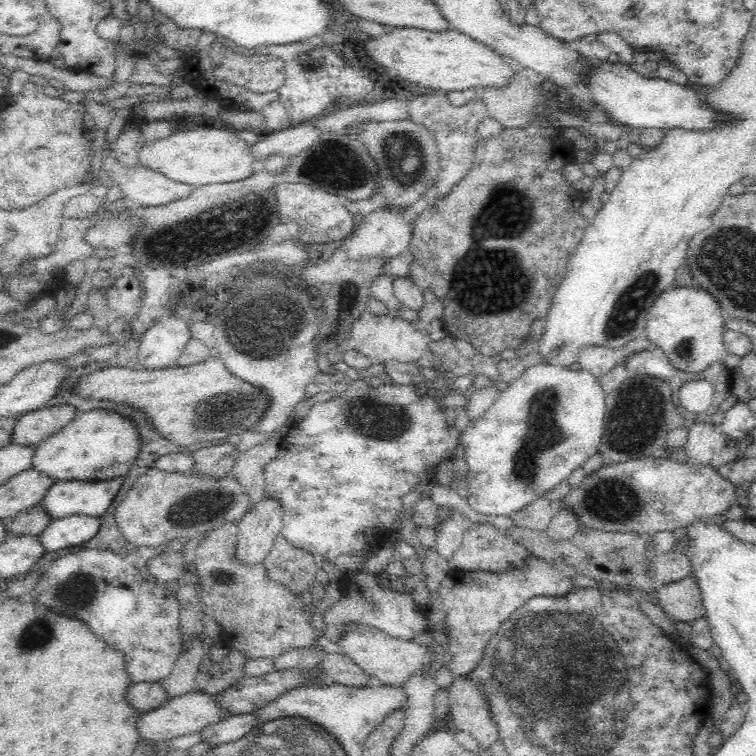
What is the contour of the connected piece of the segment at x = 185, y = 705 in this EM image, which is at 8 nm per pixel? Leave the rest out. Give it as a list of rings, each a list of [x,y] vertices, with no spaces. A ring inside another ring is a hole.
[[[194,690],[188,694],[171,697],[152,710],[140,712],[136,717],[135,727],[140,739],[162,743],[177,736],[200,732],[203,728],[216,724],[222,716],[225,714],[215,704],[212,695]]]

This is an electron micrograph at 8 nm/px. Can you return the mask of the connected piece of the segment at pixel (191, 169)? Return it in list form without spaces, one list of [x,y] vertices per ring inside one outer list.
[[[216,124],[183,127],[170,136],[144,143],[139,152],[139,163],[146,168],[151,168],[154,172],[163,174],[168,180],[190,184],[192,187],[199,187],[202,184],[229,183],[248,178],[256,171],[252,169],[254,160],[249,153],[250,147],[250,144],[246,144],[246,141],[236,136],[234,130],[230,128],[223,128]]]

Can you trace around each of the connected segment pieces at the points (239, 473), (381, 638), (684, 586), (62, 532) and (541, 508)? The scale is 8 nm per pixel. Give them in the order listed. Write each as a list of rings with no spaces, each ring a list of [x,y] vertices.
[[[280,437],[260,441],[256,446],[238,455],[233,468],[233,477],[249,498],[249,506],[258,504],[263,499],[265,480],[263,466],[276,459],[281,446]]]
[[[348,623],[335,643],[366,676],[382,685],[401,686],[413,672],[419,671],[422,667],[425,669],[428,663],[434,662],[434,653],[429,652],[427,646],[414,643],[412,640],[392,638],[385,632],[362,623]]]
[[[692,574],[673,583],[658,585],[655,596],[673,622],[681,620],[690,624],[695,618],[705,616],[698,581]]]
[[[66,516],[51,520],[37,539],[44,553],[56,552],[90,540],[96,534],[98,527],[98,516]]]
[[[542,496],[526,507],[513,512],[509,517],[512,519],[512,525],[516,528],[544,531],[550,526],[556,513],[556,505]]]

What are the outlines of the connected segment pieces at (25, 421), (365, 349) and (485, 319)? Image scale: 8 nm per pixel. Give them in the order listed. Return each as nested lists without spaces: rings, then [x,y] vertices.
[[[59,403],[21,415],[15,420],[9,444],[37,446],[72,422],[76,413],[71,404]]]
[[[366,312],[352,327],[351,337],[356,341],[356,351],[368,359],[375,359],[384,364],[389,361],[400,363],[416,363],[421,360],[429,350],[430,334],[427,331],[414,331],[409,322],[400,318],[382,315],[380,317]]]
[[[538,111],[537,115],[534,116],[533,120],[530,120],[528,124],[526,124],[522,128],[503,128],[503,131],[497,136],[492,137],[490,140],[479,140],[476,145],[476,149],[474,151],[474,158],[473,163],[470,169],[470,172],[466,174],[466,176],[463,176],[459,181],[458,184],[455,184],[452,187],[452,190],[450,192],[447,192],[446,195],[440,195],[435,199],[435,202],[430,204],[429,207],[424,209],[415,219],[412,221],[412,226],[410,229],[410,242],[409,245],[406,248],[405,252],[408,252],[412,255],[412,261],[410,262],[410,266],[408,268],[408,277],[409,281],[412,281],[413,284],[422,291],[422,293],[426,291],[430,291],[431,293],[434,293],[434,299],[438,301],[442,307],[444,307],[444,310],[442,310],[442,322],[446,324],[446,328],[448,329],[449,335],[451,338],[459,339],[462,341],[466,341],[468,344],[472,345],[474,347],[474,350],[476,351],[476,355],[482,355],[484,357],[493,357],[496,355],[499,355],[505,351],[513,350],[519,347],[521,342],[527,338],[530,335],[530,326],[532,324],[532,321],[538,318],[545,318],[546,314],[548,314],[550,310],[550,306],[552,304],[552,300],[554,299],[554,292],[556,292],[556,288],[558,288],[558,284],[564,280],[564,274],[566,274],[567,270],[567,264],[569,261],[569,258],[573,255],[573,252],[575,251],[575,247],[577,247],[580,244],[580,241],[582,239],[582,236],[570,236],[570,238],[564,238],[564,236],[568,236],[568,232],[572,230],[572,222],[574,222],[574,218],[580,218],[580,216],[576,216],[576,214],[572,214],[570,216],[570,212],[572,210],[576,210],[578,208],[578,204],[582,202],[578,202],[578,200],[572,200],[574,198],[574,192],[572,190],[562,190],[562,184],[564,184],[564,178],[561,175],[561,170],[564,164],[568,162],[569,160],[573,160],[575,158],[575,153],[572,148],[572,145],[570,142],[567,142],[564,136],[563,127],[543,127],[546,125],[546,122],[548,121],[550,117],[546,115],[546,113]]]

